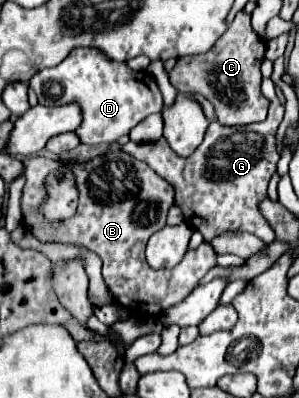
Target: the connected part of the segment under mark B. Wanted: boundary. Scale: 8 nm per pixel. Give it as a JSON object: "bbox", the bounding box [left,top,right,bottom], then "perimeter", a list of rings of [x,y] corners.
{"bbox":[22,149,216,317],"perimeter":[[[110,149],[104,155],[94,157],[88,163],[72,163],[72,167],[66,167],[76,181],[76,189],[78,189],[78,211],[74,217],[64,219],[64,221],[44,221],[46,217],[40,211],[42,201],[48,199],[48,191],[46,191],[46,177],[54,171],[58,171],[58,161],[52,159],[44,159],[44,157],[34,157],[32,161],[26,161],[26,185],[22,191],[22,215],[24,215],[24,227],[42,243],[68,243],[68,245],[80,245],[86,247],[90,251],[94,251],[100,259],[102,259],[102,277],[104,283],[108,287],[108,291],[112,293],[112,297],[124,307],[128,309],[128,313],[132,315],[142,315],[142,317],[158,317],[164,311],[168,311],[170,307],[178,305],[180,301],[184,301],[192,289],[198,287],[200,279],[216,267],[216,251],[214,247],[210,247],[207,242],[202,243],[198,249],[188,250],[180,263],[174,269],[152,269],[146,263],[144,257],[144,247],[146,241],[150,239],[152,233],[156,233],[158,229],[162,229],[166,225],[166,215],[168,209],[174,205],[174,187],[170,183],[166,183],[162,177],[158,177],[146,163],[130,157],[128,153],[120,151],[120,149]]]}

